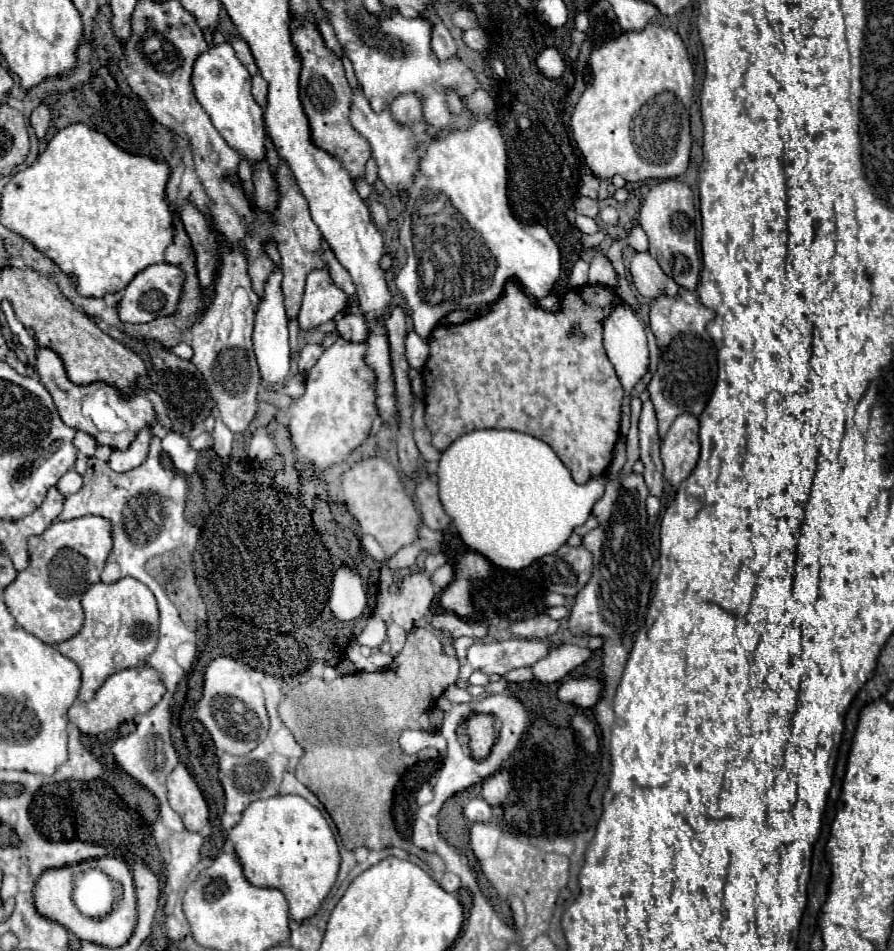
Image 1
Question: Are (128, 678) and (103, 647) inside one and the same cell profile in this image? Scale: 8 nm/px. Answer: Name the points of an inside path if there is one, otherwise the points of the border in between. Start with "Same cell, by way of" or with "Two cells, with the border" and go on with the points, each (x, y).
Two cells, with the border (77, 701), (91, 701), (95, 693), (101, 688), (101, 685), (113, 673), (146, 664)

